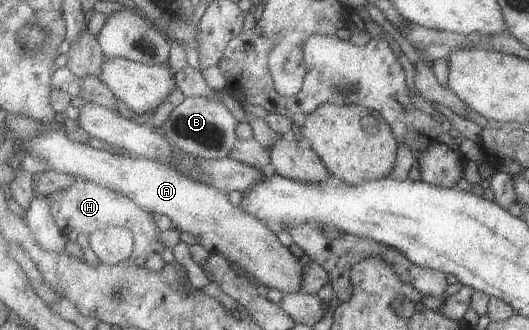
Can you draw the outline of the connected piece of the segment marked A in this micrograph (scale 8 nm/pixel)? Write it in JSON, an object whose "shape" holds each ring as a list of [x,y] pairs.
{"shape":[[[61,129],[40,133],[36,139],[16,139],[16,145],[24,145],[28,153],[36,153],[36,157],[48,161],[58,174],[68,173],[82,180],[102,183],[128,194],[147,210],[168,215],[172,227],[198,237],[199,243],[209,253],[221,253],[230,263],[242,267],[262,285],[279,289],[284,294],[300,292],[304,269],[301,261],[278,240],[275,229],[242,211],[240,206],[232,205],[229,194],[218,191],[216,187],[182,175],[160,161],[116,155],[111,151],[90,147],[82,143],[82,139],[70,137]]]}

